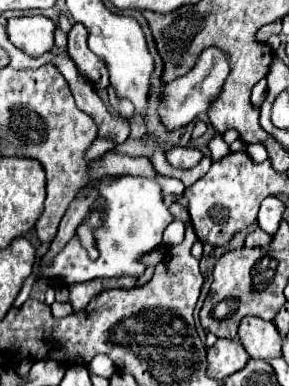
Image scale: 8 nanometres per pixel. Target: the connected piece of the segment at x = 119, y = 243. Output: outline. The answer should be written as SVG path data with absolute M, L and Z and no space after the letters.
M123 175L119 179L113 179L109 183L103 183L103 177L86 185L77 193L75 198L85 198L93 189L105 199L101 203L103 215L101 225L93 229L95 233L95 245L99 251L97 259L89 259L85 247L79 243L79 237L75 235L63 251L59 251L51 265L45 265L41 271L41 279L59 279L67 287L73 283L85 283L93 279L117 279L117 277L141 277L145 273L143 265L143 253L151 253L151 249L157 249L163 239L165 227L173 221L173 215L169 207L163 203L161 185L147 179L147 177L133 177Z

